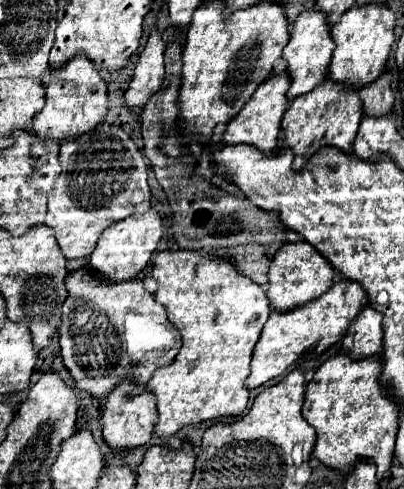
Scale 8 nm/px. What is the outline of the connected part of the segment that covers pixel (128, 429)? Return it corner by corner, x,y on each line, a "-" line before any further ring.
120,383
120,387
116,387
106,401
106,409
102,409
102,437
104,441
110,445
112,451
132,451
140,445
148,445
150,437
152,437
152,429
158,417
156,411
156,403
150,391
144,391
142,395
130,397
132,391
132,383

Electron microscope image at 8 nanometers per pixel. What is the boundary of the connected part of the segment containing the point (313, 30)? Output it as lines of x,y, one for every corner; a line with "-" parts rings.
316,9
304,11
294,21
290,41
282,53
282,57
286,61
286,75
290,77
290,89
286,93
288,101
312,91
314,87
318,87
328,77
328,65
332,59
332,51
334,51
334,41
330,37
330,27
326,23
326,15
322,15

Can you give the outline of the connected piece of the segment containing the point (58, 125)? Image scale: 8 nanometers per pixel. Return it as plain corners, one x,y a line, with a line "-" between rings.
78,55
62,69
50,73
50,85
46,87
46,107
44,111
40,111
40,117
36,117
32,131
44,141
76,141
84,133
90,133
96,125
104,123
106,111
108,95
104,79
100,77
100,73
96,73
92,61
88,61
84,55

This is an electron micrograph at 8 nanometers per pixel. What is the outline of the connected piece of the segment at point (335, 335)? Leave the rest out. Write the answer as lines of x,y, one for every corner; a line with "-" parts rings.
338,281
332,285
332,289
328,289
324,297
318,297
304,309
294,309
292,313
270,313
270,319
262,329
262,337
254,347
252,373
244,383
246,389
256,389
266,381
282,375
290,365
298,361
298,357
308,351
316,351
318,355
322,355
346,335
350,323
360,315
364,301
366,293
362,285
356,285
354,281

